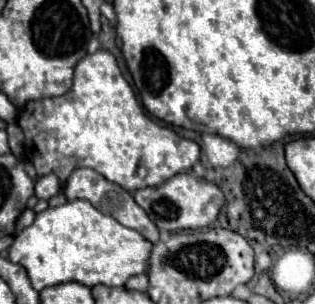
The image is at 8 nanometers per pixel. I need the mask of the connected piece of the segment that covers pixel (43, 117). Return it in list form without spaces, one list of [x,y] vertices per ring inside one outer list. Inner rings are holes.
[[[98,50],[94,54],[86,54],[74,66],[74,84],[64,96],[28,102],[24,108],[20,108],[18,126],[24,132],[26,156],[34,164],[36,174],[38,176],[56,174],[62,180],[62,184],[66,182],[66,178],[70,176],[70,172],[74,168],[88,166],[88,168],[96,170],[98,174],[102,174],[106,180],[116,182],[122,188],[134,192],[138,188],[162,184],[178,172],[188,172],[194,166],[194,162],[200,158],[200,148],[194,140],[182,138],[170,126],[162,126],[148,116],[148,112],[136,100],[130,84],[124,80],[124,76],[116,64],[116,58],[108,50]],[[140,166],[148,168],[146,178],[138,176]]]

